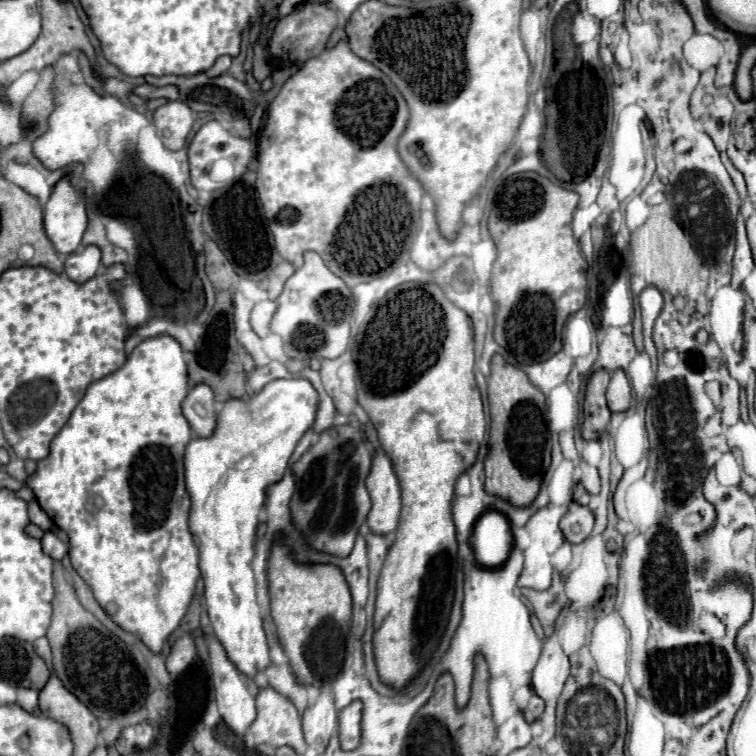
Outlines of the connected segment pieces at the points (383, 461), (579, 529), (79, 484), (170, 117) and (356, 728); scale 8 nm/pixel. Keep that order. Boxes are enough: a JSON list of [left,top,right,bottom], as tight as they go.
[[366,451,400,535],[560,501,594,543],[28,335,200,653],[154,101,194,151],[338,701,362,751]]

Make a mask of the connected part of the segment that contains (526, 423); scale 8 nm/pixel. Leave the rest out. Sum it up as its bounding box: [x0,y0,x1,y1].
[486,355,552,509]

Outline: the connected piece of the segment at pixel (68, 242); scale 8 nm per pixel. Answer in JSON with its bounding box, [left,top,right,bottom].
[44,179,86,255]

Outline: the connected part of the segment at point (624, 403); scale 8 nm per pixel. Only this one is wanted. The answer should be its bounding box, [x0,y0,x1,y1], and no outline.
[606,369,632,413]

